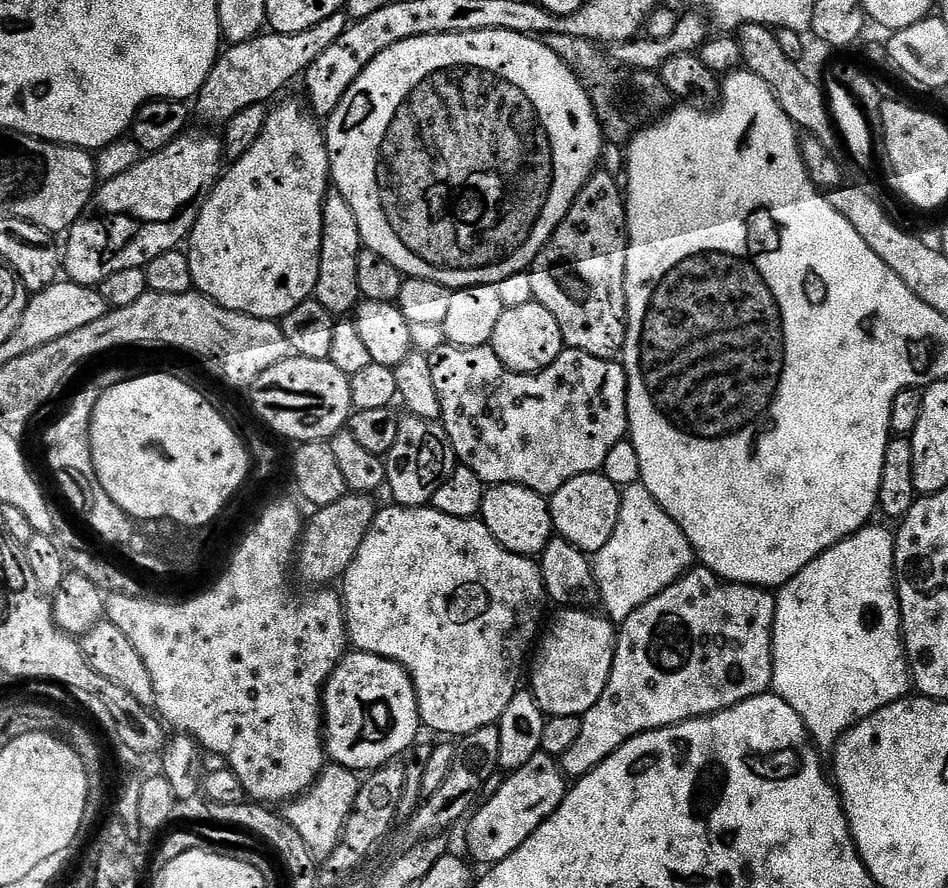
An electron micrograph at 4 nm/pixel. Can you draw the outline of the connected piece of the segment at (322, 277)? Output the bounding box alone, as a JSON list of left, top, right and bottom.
[314,191,362,318]

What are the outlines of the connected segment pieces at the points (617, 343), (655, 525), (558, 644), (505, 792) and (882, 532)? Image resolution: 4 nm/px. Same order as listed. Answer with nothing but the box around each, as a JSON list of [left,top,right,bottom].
[[528,171,626,360],[592,482,694,622],[530,610,614,717],[464,754,566,866],[771,526,910,740]]

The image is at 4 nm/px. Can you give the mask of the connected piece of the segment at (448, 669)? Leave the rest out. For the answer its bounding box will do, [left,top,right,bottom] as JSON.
[342,506,546,738]

